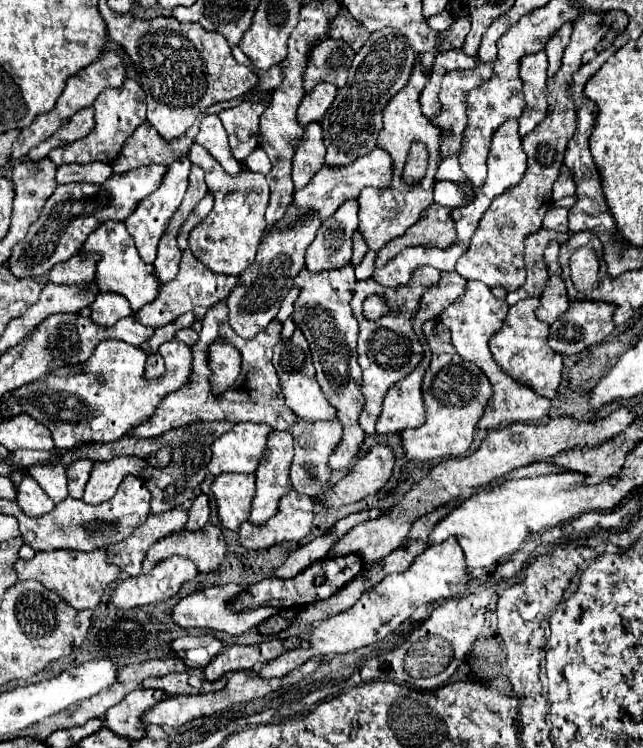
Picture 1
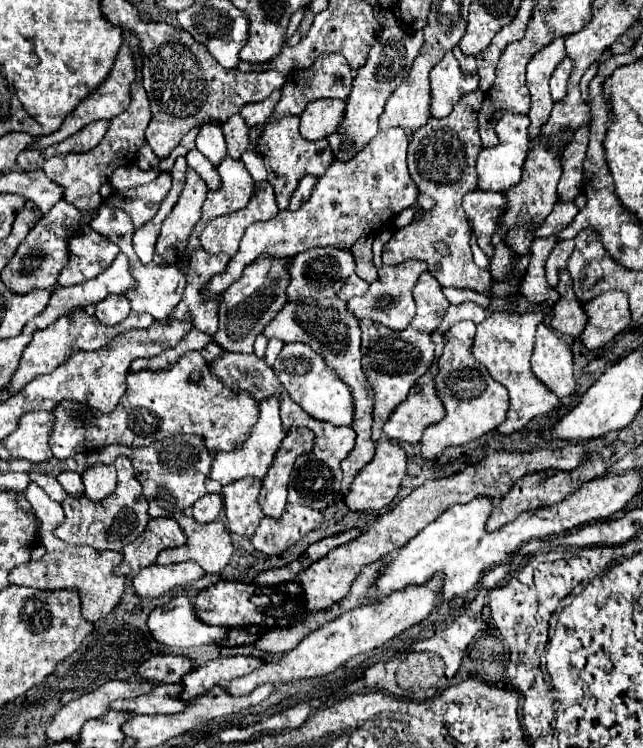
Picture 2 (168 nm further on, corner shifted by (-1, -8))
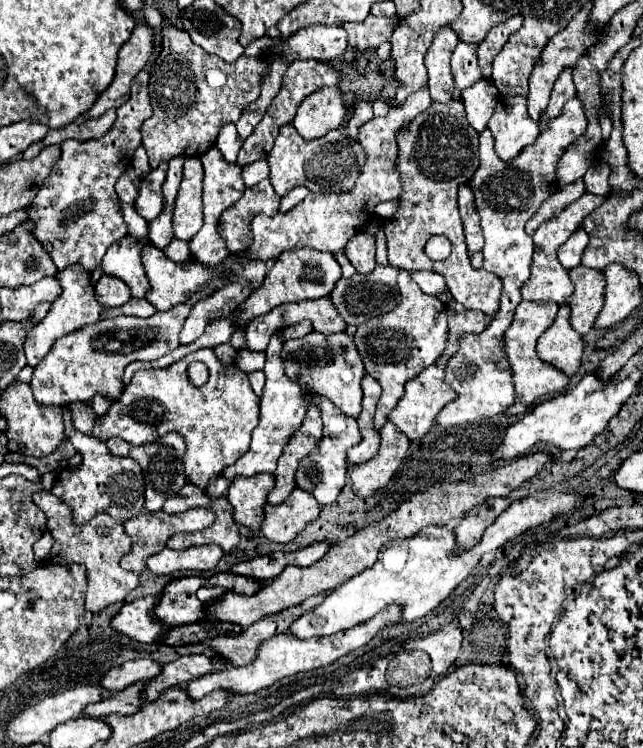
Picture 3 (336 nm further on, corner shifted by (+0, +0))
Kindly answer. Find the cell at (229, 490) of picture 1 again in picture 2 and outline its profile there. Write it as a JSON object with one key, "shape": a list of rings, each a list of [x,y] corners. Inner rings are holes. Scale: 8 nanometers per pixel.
{"shape":[[[242,478],[222,488],[230,532],[246,538],[254,534],[260,520],[264,518],[262,508],[258,504],[260,488],[262,480],[256,478]]]}

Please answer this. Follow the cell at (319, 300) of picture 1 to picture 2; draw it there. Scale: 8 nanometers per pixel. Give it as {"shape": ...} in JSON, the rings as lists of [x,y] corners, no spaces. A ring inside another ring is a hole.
{"shape":[[[340,298],[334,300],[300,300],[294,304],[286,304],[276,316],[274,320],[262,330],[262,336],[270,338],[278,338],[282,342],[306,342],[310,348],[318,350],[328,368],[332,368],[336,372],[338,378],[346,380],[346,384],[350,384],[352,388],[352,396],[354,396],[354,422],[352,428],[356,432],[356,446],[350,452],[350,456],[342,462],[342,472],[348,478],[354,478],[372,458],[374,458],[374,448],[376,444],[370,438],[370,428],[372,428],[372,408],[374,408],[374,392],[362,372],[360,366],[360,326],[358,320],[354,320],[354,316],[350,316],[350,312],[346,312],[346,302],[342,302]]]}

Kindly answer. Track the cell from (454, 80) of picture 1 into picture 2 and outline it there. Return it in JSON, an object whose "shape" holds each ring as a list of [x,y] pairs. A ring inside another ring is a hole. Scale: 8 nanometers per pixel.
{"shape":[[[476,90],[458,104],[454,104],[454,110],[446,118],[428,120],[426,126],[416,130],[412,134],[410,146],[408,146],[408,168],[414,184],[418,186],[420,194],[428,194],[436,204],[432,210],[428,210],[418,222],[412,222],[392,234],[392,238],[386,242],[382,260],[388,266],[396,266],[402,260],[420,260],[426,262],[428,272],[440,282],[440,286],[452,286],[452,288],[468,288],[474,292],[484,294],[486,298],[492,298],[492,276],[488,270],[482,270],[474,264],[472,252],[470,252],[470,224],[466,220],[466,214],[462,212],[462,196],[466,192],[476,190],[478,186],[478,174],[476,174],[476,158],[482,150],[482,142],[478,136],[478,110],[484,100],[484,92]],[[442,240],[450,246],[450,256],[440,256],[434,250],[434,242]]]}

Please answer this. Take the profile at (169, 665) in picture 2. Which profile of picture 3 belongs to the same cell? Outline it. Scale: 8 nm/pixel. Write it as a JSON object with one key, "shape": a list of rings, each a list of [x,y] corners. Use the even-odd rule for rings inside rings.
{"shape":[[[141,658],[141,660],[131,660],[131,662],[125,662],[117,668],[111,668],[103,680],[101,680],[101,686],[105,688],[111,688],[113,692],[115,690],[121,690],[121,688],[127,688],[135,682],[145,682],[145,680],[151,680],[153,676],[159,676],[161,674],[161,664],[153,658]]]}

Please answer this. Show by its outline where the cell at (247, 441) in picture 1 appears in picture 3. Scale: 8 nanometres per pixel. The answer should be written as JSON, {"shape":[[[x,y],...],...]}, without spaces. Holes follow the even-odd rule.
{"shape":[[[271,336],[271,342],[267,346],[267,364],[265,364],[265,388],[261,394],[261,416],[259,416],[259,424],[253,430],[253,440],[251,440],[251,448],[229,468],[225,468],[221,474],[229,480],[233,480],[235,476],[253,476],[259,472],[275,472],[277,468],[277,460],[285,448],[285,444],[289,442],[289,436],[301,426],[305,412],[307,412],[307,404],[303,400],[303,396],[309,394],[309,390],[303,390],[299,384],[287,380],[285,372],[283,372],[283,362],[281,362],[281,346],[283,342],[277,336]]]}

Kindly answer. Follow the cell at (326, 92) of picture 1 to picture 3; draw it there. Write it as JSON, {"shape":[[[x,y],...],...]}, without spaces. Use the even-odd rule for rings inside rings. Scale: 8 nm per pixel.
{"shape":[[[321,88],[299,104],[293,126],[305,140],[315,140],[325,136],[329,130],[343,126],[345,118],[347,108],[341,98],[341,90]]]}

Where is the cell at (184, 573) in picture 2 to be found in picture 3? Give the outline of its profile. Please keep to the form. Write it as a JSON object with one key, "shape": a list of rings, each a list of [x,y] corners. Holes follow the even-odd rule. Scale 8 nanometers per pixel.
{"shape":[[[217,544],[209,546],[193,546],[187,550],[171,550],[165,548],[159,554],[149,556],[147,570],[153,574],[175,574],[181,570],[213,570],[223,556],[223,550]]]}

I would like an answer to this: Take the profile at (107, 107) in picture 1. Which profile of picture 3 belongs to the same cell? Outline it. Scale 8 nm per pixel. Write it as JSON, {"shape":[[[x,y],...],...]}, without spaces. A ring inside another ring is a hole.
{"shape":[[[141,70],[131,84],[131,98],[117,108],[117,120],[103,138],[61,142],[61,158],[53,164],[49,178],[31,204],[29,220],[35,222],[35,238],[41,240],[59,270],[81,264],[85,272],[93,272],[107,248],[127,236],[127,226],[117,208],[115,182],[127,170],[137,146],[141,146],[141,124],[151,116],[147,82],[149,74]]]}

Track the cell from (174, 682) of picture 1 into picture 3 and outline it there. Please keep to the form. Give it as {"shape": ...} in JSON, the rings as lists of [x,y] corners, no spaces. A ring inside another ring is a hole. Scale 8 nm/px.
{"shape":[[[145,682],[141,684],[131,684],[129,688],[115,692],[111,698],[89,704],[83,714],[93,716],[93,718],[105,718],[109,714],[133,714],[137,708],[141,708],[141,688],[145,688]]]}

